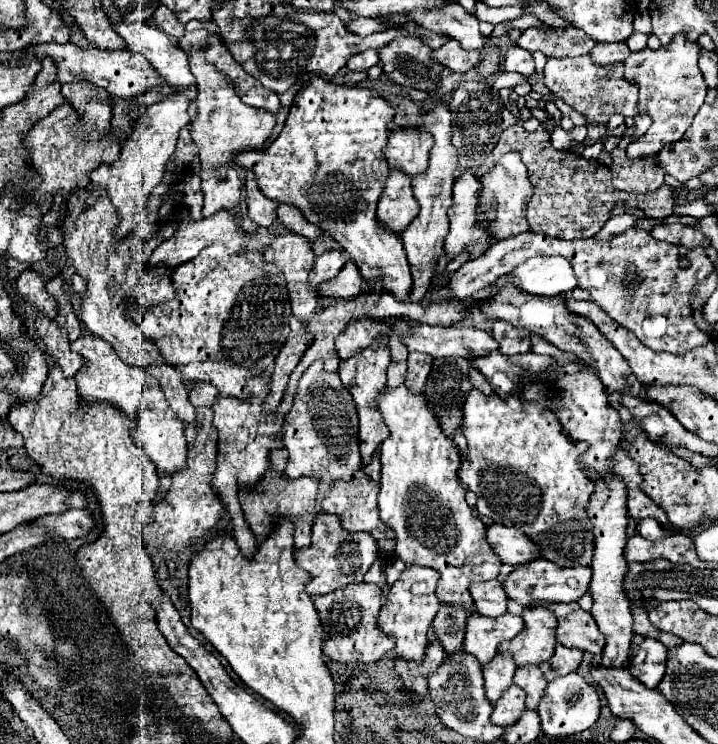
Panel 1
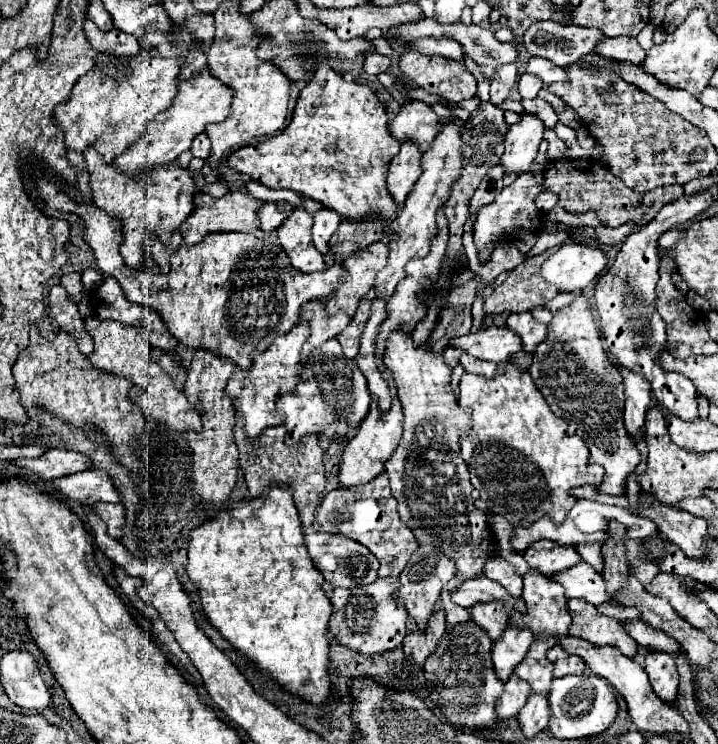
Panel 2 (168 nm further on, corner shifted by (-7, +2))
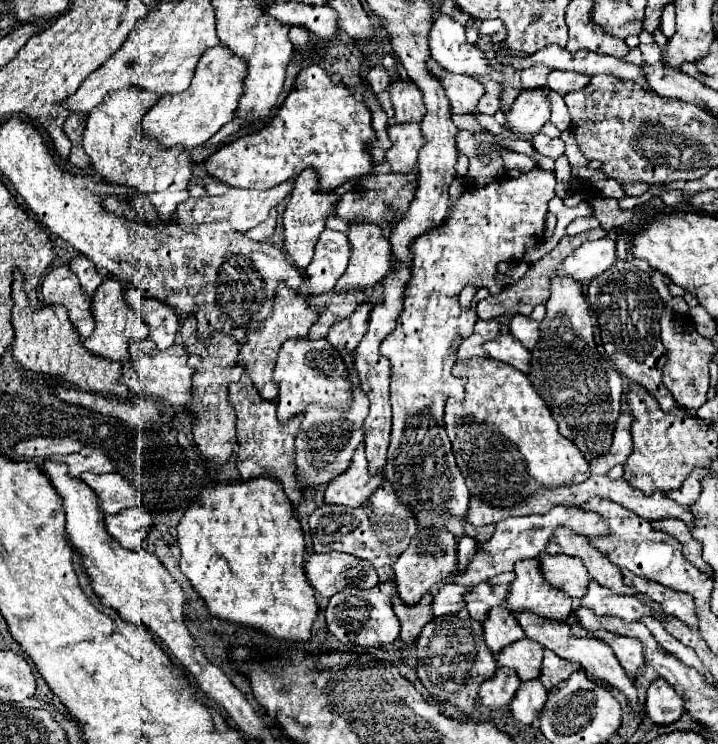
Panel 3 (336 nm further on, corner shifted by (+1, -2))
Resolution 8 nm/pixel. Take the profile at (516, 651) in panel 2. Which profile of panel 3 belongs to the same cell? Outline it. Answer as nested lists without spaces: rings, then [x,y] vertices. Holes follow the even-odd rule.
[[[505,607],[489,609],[483,621],[483,629],[485,629],[485,643],[493,651],[493,655],[497,655],[503,647],[511,645],[513,641],[519,641],[525,637],[515,617]]]

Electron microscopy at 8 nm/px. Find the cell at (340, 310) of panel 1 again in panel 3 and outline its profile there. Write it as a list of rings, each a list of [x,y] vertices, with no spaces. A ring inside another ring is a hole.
[[[355,221],[347,233],[351,243],[351,257],[347,271],[337,281],[337,291],[349,287],[371,287],[389,273],[391,245],[385,229],[371,221]]]

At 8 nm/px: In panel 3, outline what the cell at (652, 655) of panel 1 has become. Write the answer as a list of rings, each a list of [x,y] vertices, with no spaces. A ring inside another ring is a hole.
[[[657,679],[651,683],[647,689],[647,703],[645,703],[645,715],[655,723],[655,725],[671,725],[679,721],[683,715],[683,701],[675,693],[675,689],[663,681]]]

